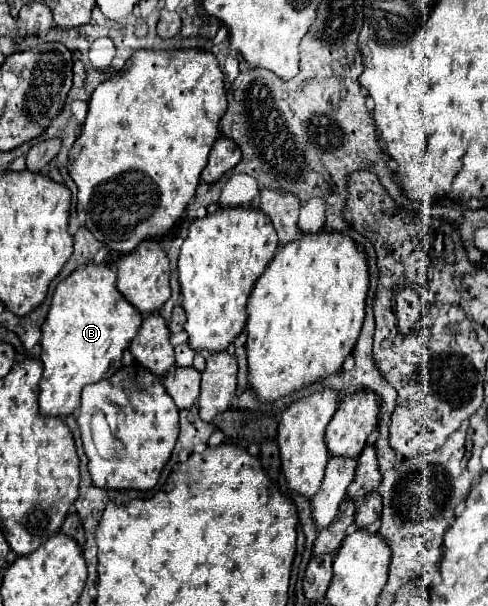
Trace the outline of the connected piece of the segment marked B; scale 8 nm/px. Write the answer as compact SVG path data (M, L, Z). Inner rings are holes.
M85 263L65 277L55 293L41 327L41 393L43 415L71 415L79 407L83 385L111 377L121 367L121 353L135 337L143 315L119 293L117 275L105 263Z

